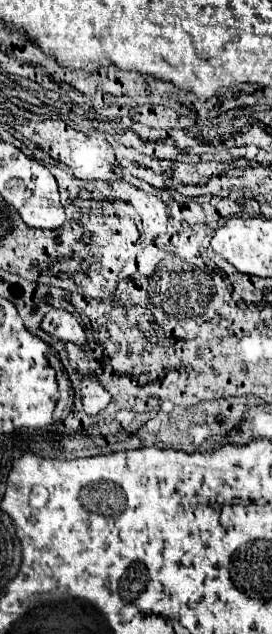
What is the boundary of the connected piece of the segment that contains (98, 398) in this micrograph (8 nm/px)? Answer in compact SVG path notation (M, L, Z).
M87 372L81 380L81 402L89 416L99 414L111 402L111 394L101 386L93 372Z

